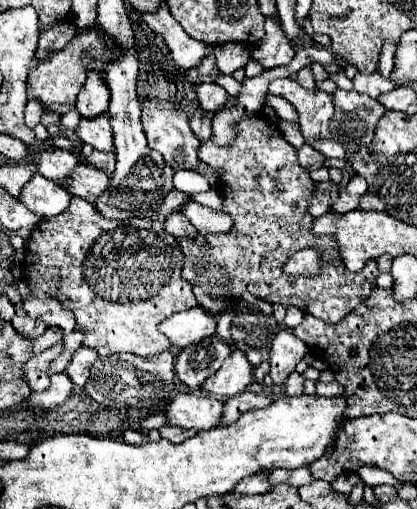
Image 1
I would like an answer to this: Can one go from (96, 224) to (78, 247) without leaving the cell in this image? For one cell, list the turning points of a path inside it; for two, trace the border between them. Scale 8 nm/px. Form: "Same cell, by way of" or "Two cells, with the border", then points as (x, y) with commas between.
Same cell, by way of (77, 247)

